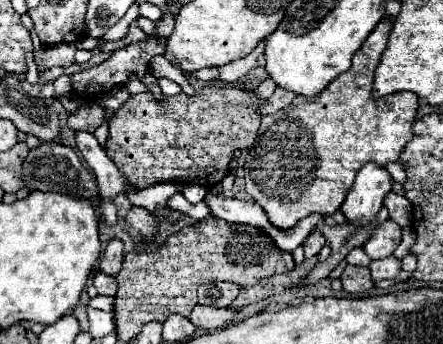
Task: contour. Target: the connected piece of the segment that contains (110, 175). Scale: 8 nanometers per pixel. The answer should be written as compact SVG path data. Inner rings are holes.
M79 131L75 135L75 143L77 143L77 149L81 151L83 159L87 161L87 165L91 167L91 171L97 177L99 195L101 195L101 201L103 201L101 205L103 205L105 221L107 221L107 225L115 225L115 221L117 221L117 209L113 207L113 197L120 192L122 193L135 187L123 177L123 173L107 157L107 153L103 151L103 147L97 143L95 135Z

